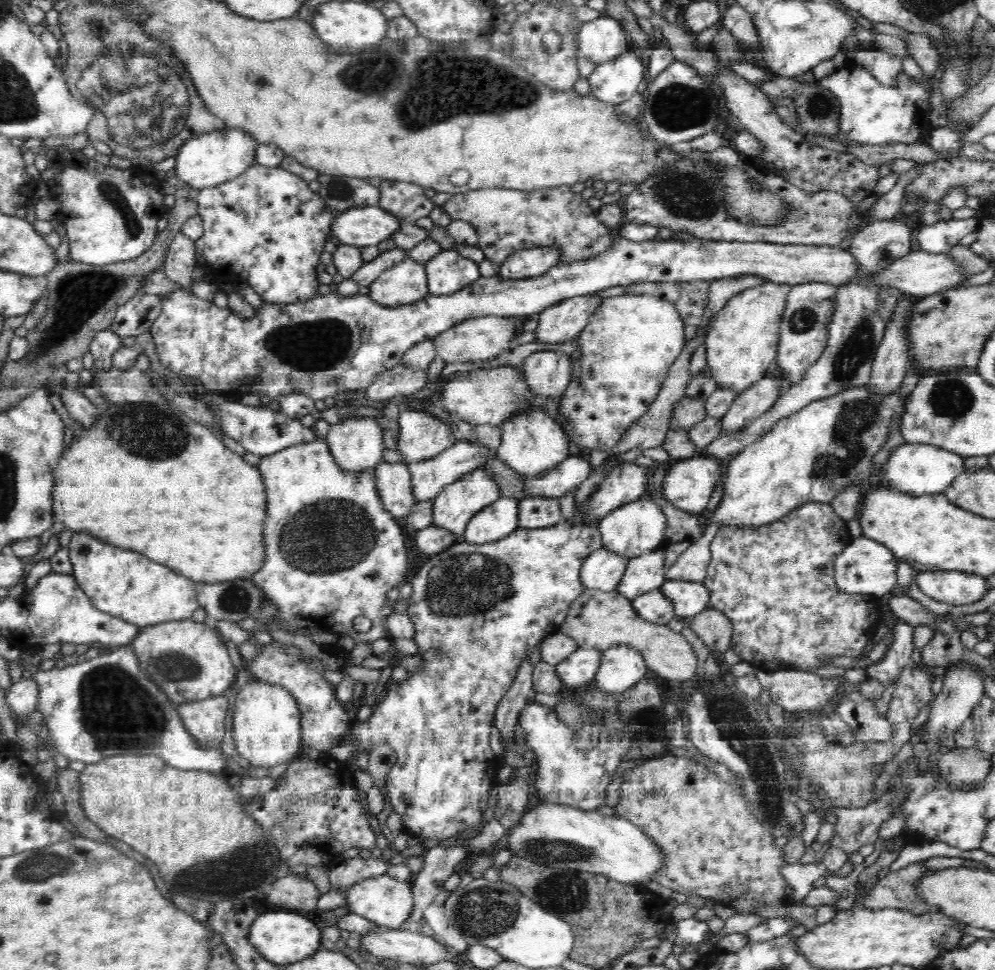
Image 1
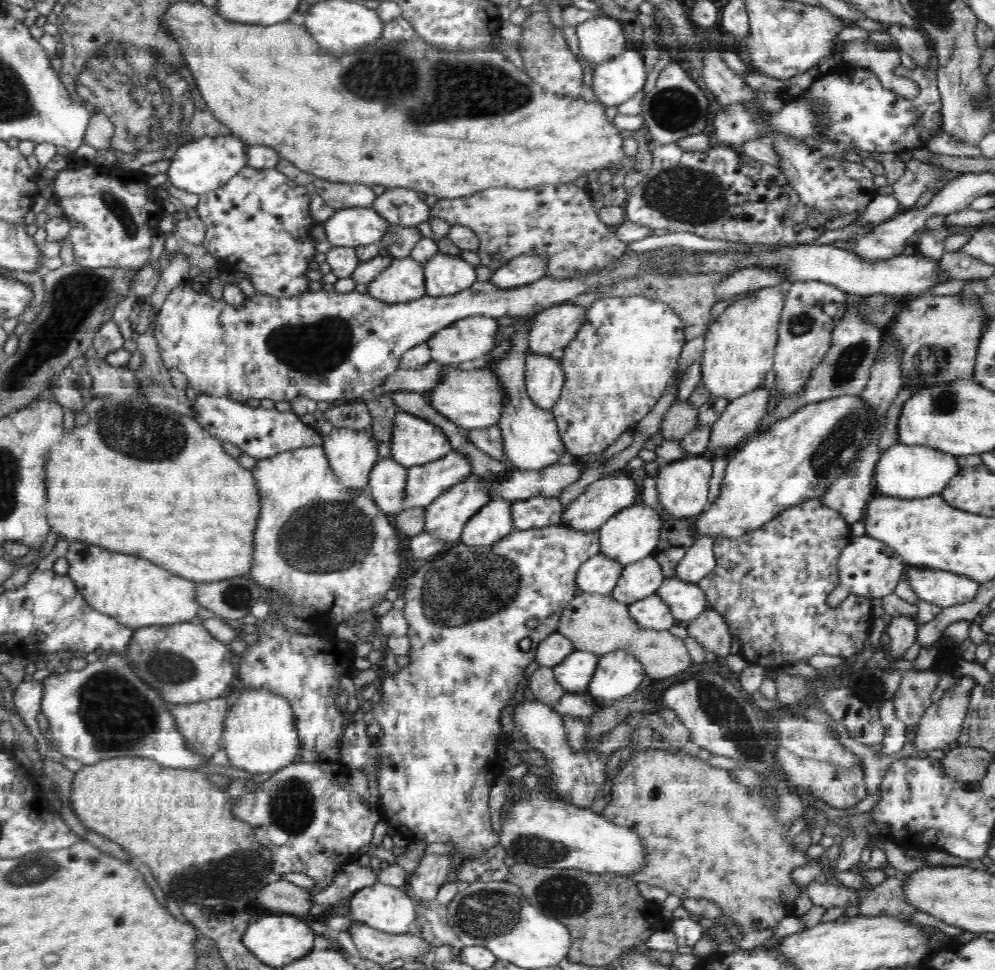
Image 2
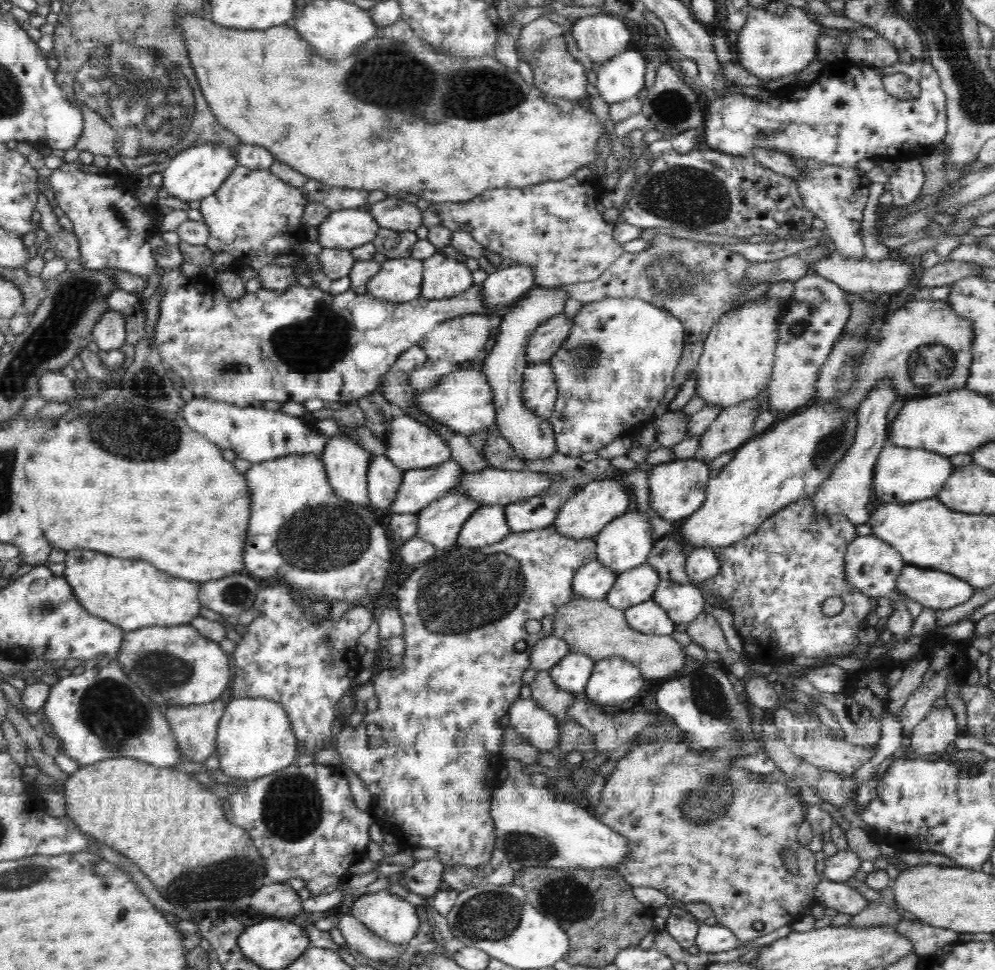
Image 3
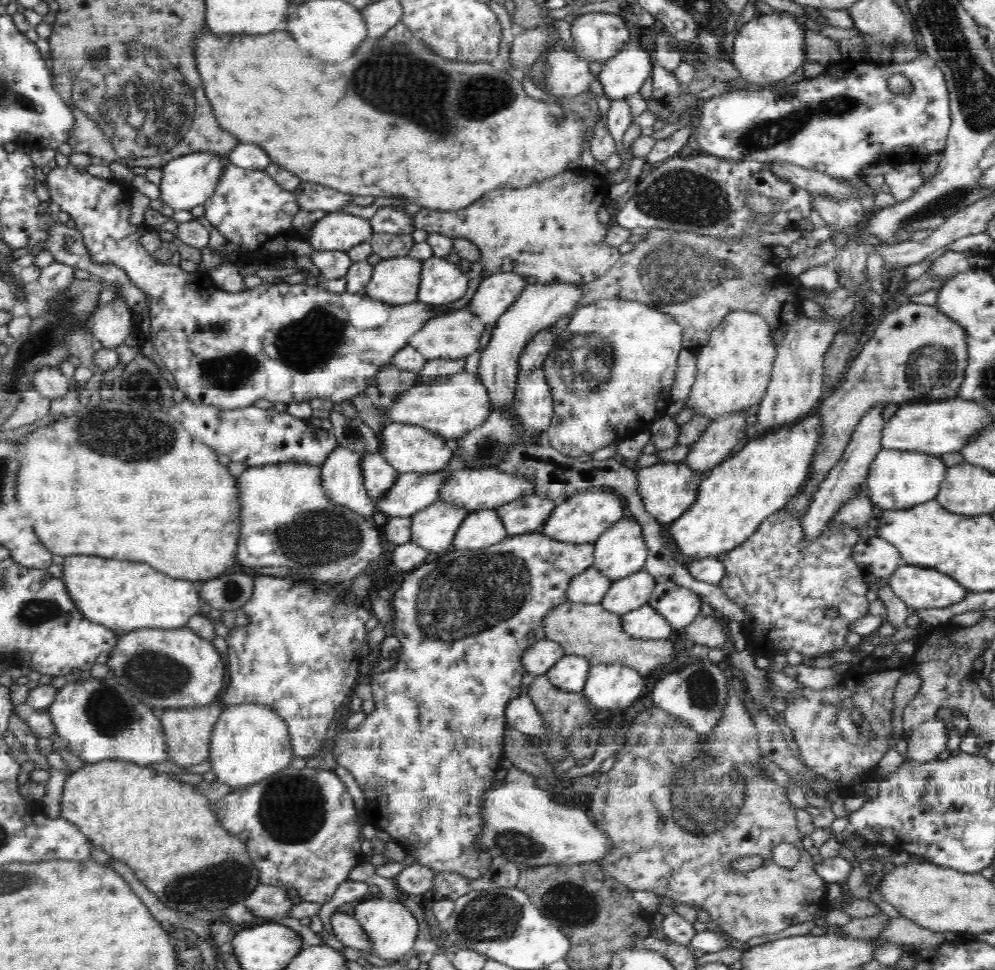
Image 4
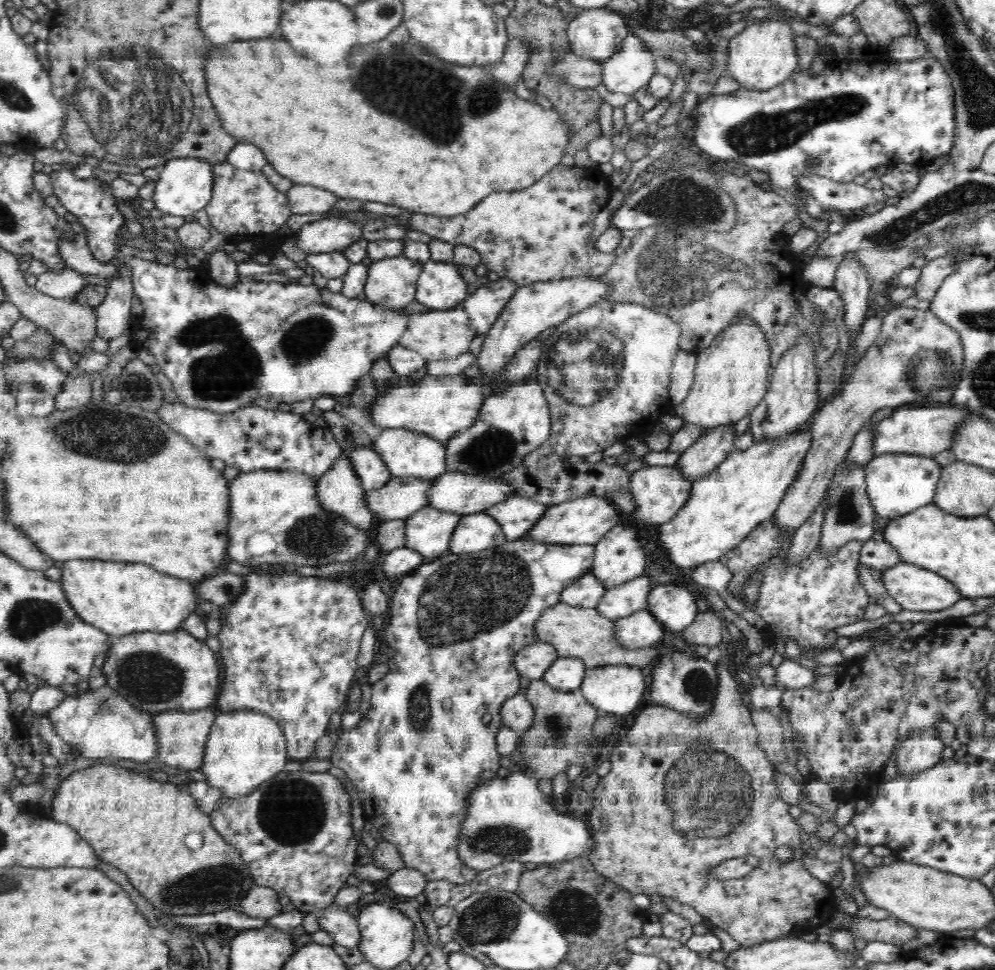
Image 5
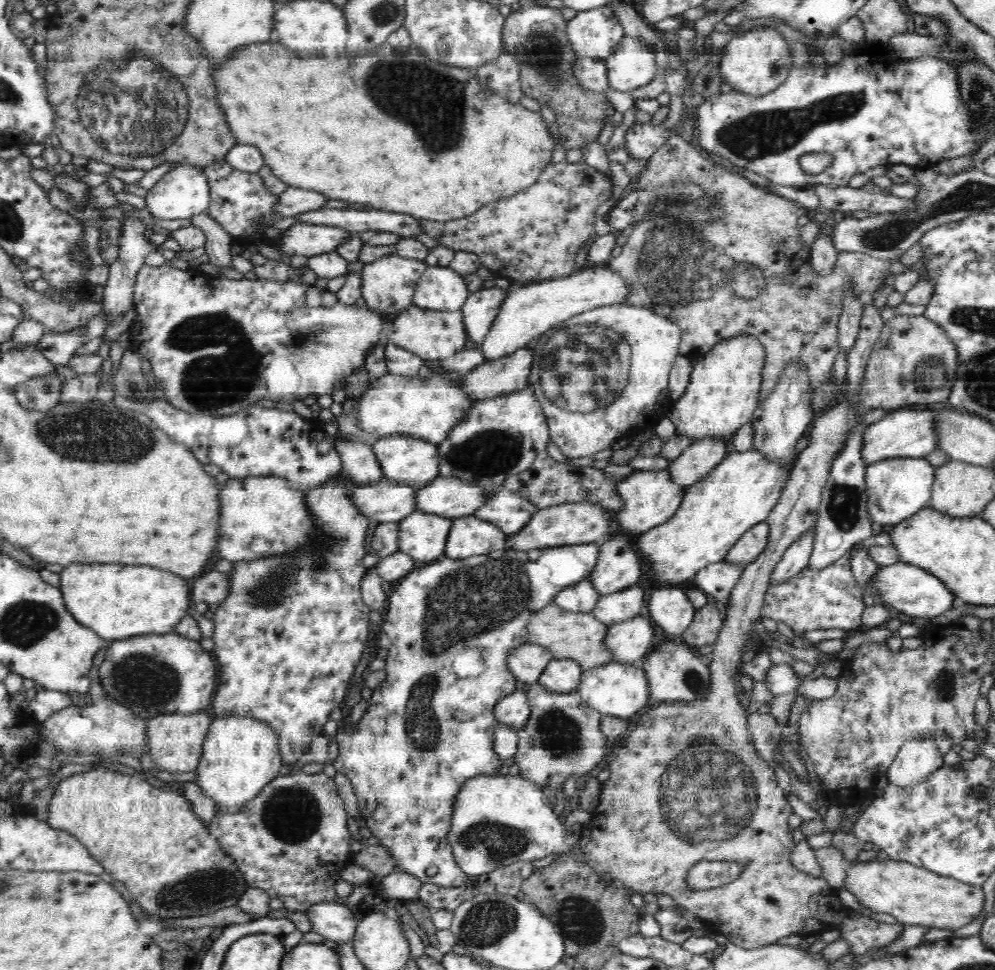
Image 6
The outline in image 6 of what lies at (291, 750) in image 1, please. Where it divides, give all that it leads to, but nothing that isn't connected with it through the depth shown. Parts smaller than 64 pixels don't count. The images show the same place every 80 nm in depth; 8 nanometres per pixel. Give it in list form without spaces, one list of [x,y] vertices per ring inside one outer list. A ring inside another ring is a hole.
[[[253,716],[214,717],[203,742],[202,758],[195,768],[195,783],[204,796],[214,800],[216,811],[237,811],[279,776],[282,765],[278,734],[271,724]]]

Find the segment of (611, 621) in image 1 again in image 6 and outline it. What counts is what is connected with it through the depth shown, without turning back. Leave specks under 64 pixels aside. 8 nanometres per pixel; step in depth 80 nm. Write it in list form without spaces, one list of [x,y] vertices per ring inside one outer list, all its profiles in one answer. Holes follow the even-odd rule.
[[[552,602],[529,618],[527,643],[548,648],[554,659],[572,659],[580,663],[583,672],[617,661],[617,656],[607,648],[606,636],[610,626],[600,622],[591,612],[568,612]]]

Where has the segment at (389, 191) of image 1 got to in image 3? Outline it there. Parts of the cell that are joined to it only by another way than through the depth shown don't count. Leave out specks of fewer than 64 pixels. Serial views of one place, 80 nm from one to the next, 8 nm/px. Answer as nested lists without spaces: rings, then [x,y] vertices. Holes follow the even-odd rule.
[[[388,196],[368,205],[380,228],[400,232],[415,232],[422,224],[422,211],[416,204],[406,203],[402,196]]]

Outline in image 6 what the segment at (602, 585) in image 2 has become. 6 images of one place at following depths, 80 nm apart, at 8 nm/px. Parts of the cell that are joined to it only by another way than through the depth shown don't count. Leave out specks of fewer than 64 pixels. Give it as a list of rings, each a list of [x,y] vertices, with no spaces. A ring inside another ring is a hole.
[[[588,578],[563,588],[553,603],[568,612],[591,612],[601,596]]]

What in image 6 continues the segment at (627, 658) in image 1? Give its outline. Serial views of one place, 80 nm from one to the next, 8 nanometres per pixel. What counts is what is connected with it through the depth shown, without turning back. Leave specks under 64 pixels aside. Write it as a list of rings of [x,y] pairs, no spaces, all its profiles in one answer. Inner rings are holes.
[[[616,661],[606,666],[586,670],[582,674],[577,692],[588,707],[600,712],[603,716],[632,718],[649,706],[647,676],[638,664],[628,665]]]

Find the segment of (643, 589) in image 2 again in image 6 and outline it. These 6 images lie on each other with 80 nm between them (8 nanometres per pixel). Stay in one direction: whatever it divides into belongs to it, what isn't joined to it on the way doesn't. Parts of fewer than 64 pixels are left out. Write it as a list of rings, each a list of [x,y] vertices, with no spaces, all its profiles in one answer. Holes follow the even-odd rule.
[[[636,582],[622,590],[601,596],[591,613],[600,622],[607,623],[611,627],[613,624],[624,622],[625,619],[640,614],[642,604],[644,604],[644,590]]]

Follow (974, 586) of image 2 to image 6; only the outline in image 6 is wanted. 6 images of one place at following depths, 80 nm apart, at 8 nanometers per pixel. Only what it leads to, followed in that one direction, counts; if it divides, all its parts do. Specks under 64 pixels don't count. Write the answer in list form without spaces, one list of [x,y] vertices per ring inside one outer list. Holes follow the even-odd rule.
[[[894,563],[879,567],[871,582],[871,590],[877,592],[894,613],[904,613],[918,622],[929,621],[950,609],[957,602],[953,591],[936,575],[908,563]]]

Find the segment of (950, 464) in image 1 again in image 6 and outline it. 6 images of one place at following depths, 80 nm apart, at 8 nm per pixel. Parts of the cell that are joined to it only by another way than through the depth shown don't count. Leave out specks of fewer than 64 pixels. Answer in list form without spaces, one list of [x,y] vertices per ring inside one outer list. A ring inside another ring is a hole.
[[[926,457],[886,458],[867,465],[865,487],[867,494],[868,518],[872,524],[894,525],[910,518],[918,510],[929,506],[932,487],[935,484],[936,466]]]

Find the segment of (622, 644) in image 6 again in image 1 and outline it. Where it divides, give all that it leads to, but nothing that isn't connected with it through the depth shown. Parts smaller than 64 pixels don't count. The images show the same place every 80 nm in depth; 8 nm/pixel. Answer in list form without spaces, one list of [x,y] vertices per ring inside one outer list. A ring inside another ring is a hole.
[[[659,588],[634,598],[631,603],[639,617],[646,622],[666,625],[672,618],[676,618],[671,599],[666,598]]]

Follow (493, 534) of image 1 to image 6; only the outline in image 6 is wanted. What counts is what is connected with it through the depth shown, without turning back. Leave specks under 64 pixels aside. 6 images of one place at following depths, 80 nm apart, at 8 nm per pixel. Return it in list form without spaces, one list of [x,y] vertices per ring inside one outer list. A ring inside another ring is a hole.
[[[468,515],[454,520],[443,557],[458,559],[470,558],[478,554],[488,554],[492,550],[504,549],[507,542],[507,534],[500,530],[500,527],[496,526],[494,522],[488,522],[487,519],[476,517],[476,515]]]

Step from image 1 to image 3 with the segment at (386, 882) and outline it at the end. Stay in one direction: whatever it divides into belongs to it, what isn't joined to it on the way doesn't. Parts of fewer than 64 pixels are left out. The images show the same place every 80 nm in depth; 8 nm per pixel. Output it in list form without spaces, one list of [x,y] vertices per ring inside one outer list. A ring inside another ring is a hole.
[[[388,892],[358,897],[351,915],[387,942],[410,942],[419,928],[416,907]]]

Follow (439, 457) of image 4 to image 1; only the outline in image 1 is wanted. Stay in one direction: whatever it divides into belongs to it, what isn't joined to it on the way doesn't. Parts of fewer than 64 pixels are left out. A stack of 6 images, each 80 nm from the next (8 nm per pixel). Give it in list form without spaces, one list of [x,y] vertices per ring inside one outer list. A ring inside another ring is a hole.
[[[403,407],[398,424],[398,452],[407,465],[428,460],[457,442],[452,425],[446,425],[426,411]]]

